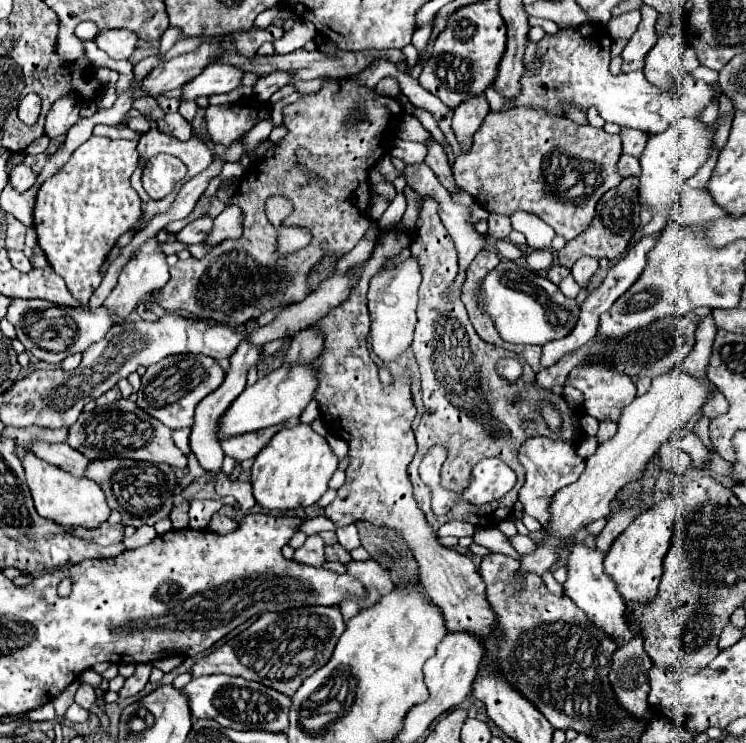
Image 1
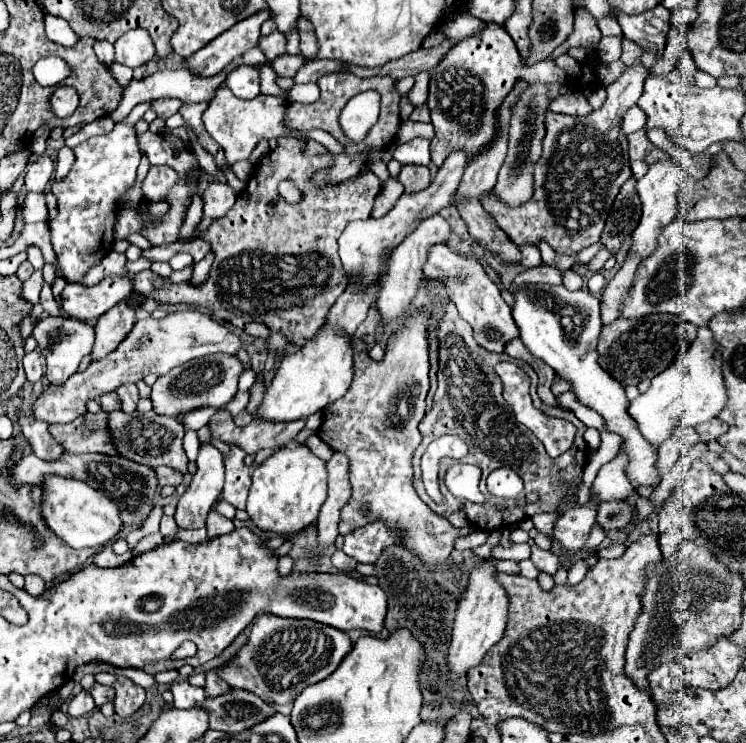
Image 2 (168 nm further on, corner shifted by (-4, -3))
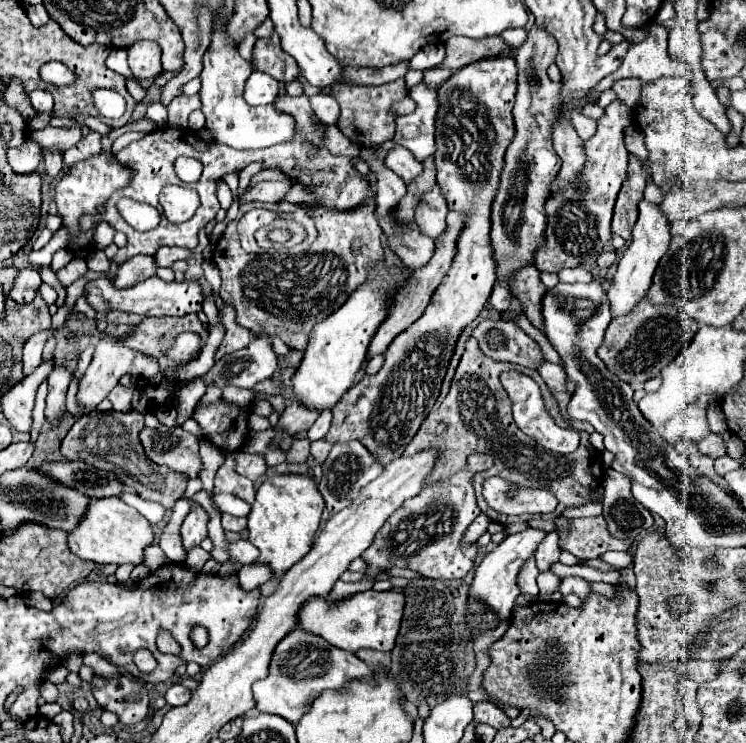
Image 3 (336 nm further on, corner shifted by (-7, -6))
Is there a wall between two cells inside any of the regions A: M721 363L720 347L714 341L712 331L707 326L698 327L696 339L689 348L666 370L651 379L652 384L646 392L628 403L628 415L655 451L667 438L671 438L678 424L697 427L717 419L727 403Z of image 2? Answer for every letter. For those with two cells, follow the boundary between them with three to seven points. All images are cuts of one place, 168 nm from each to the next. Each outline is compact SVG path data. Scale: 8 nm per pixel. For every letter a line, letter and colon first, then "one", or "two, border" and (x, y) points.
A: one

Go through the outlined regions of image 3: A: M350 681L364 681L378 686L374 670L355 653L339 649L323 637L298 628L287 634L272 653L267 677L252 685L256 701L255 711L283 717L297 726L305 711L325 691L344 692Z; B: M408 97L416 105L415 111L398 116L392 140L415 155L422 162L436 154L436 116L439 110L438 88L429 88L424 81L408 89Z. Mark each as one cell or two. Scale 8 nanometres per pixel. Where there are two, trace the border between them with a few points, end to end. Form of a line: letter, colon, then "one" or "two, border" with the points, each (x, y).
A: one
B: one

